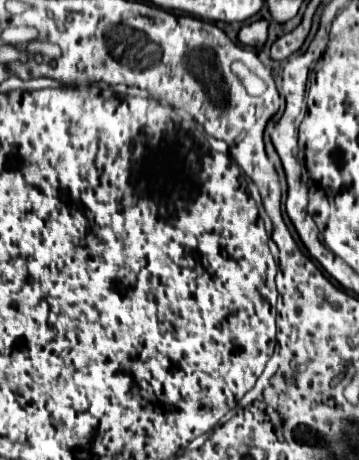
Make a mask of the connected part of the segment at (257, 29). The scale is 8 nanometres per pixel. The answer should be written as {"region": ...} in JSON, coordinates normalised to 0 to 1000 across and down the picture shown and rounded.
{"region":[[[735,39],[680,52],[663,70],[663,87],[680,100],[730,100],[741,91],[741,78],[747,78],[747,43]]]}

